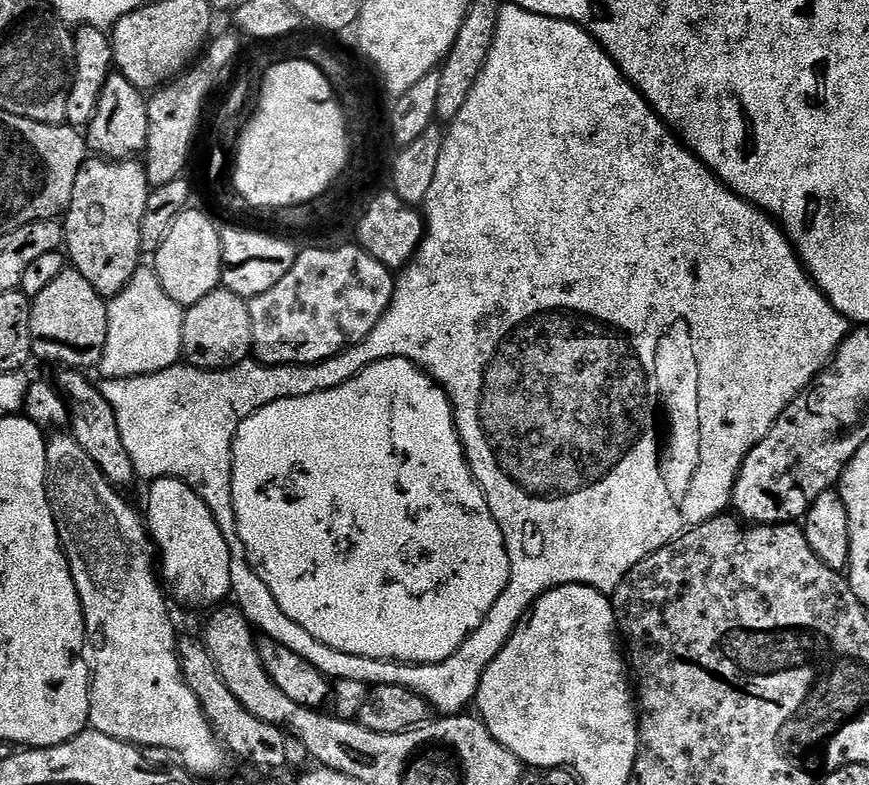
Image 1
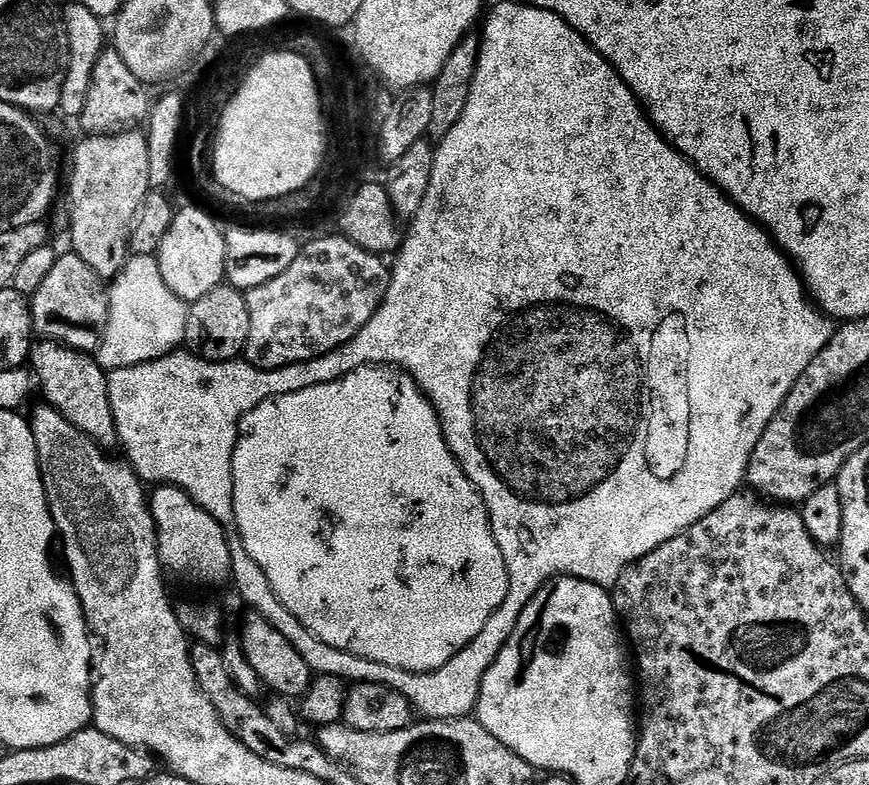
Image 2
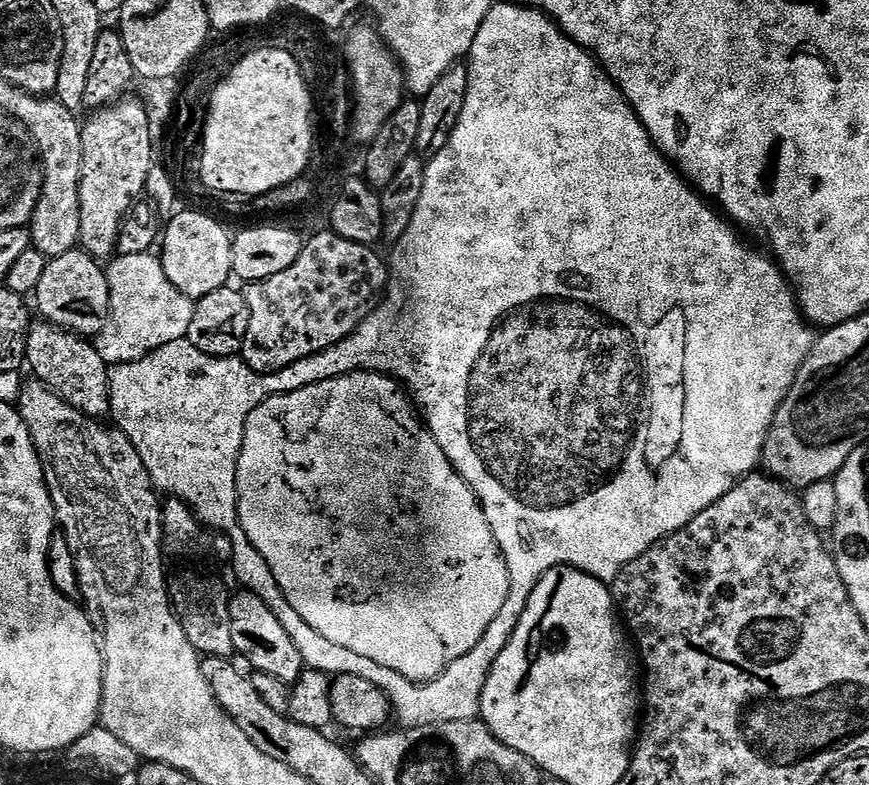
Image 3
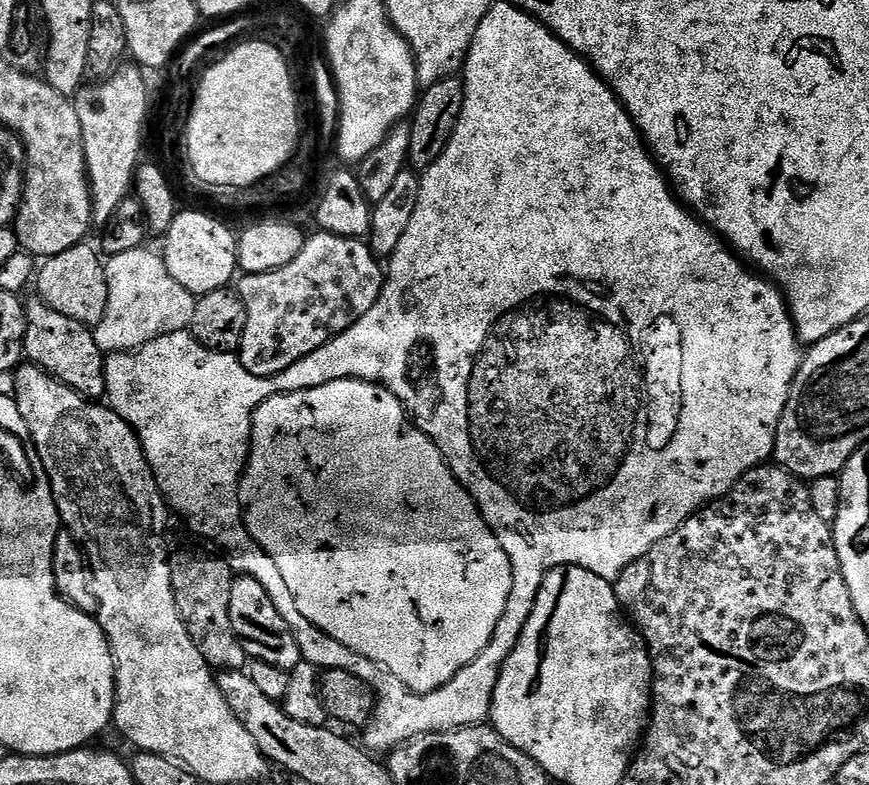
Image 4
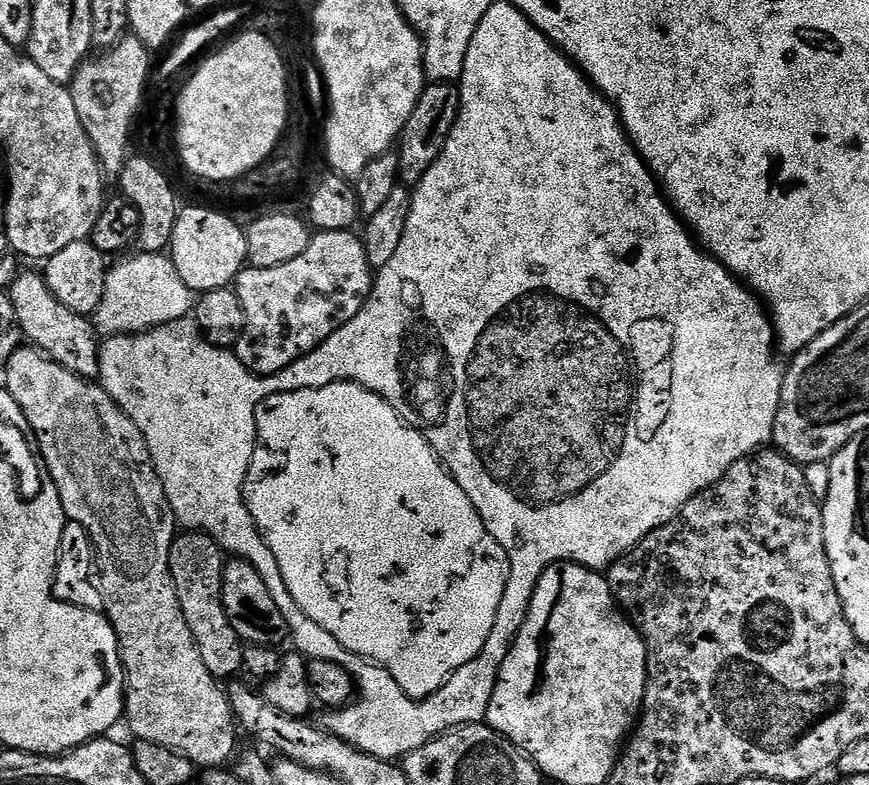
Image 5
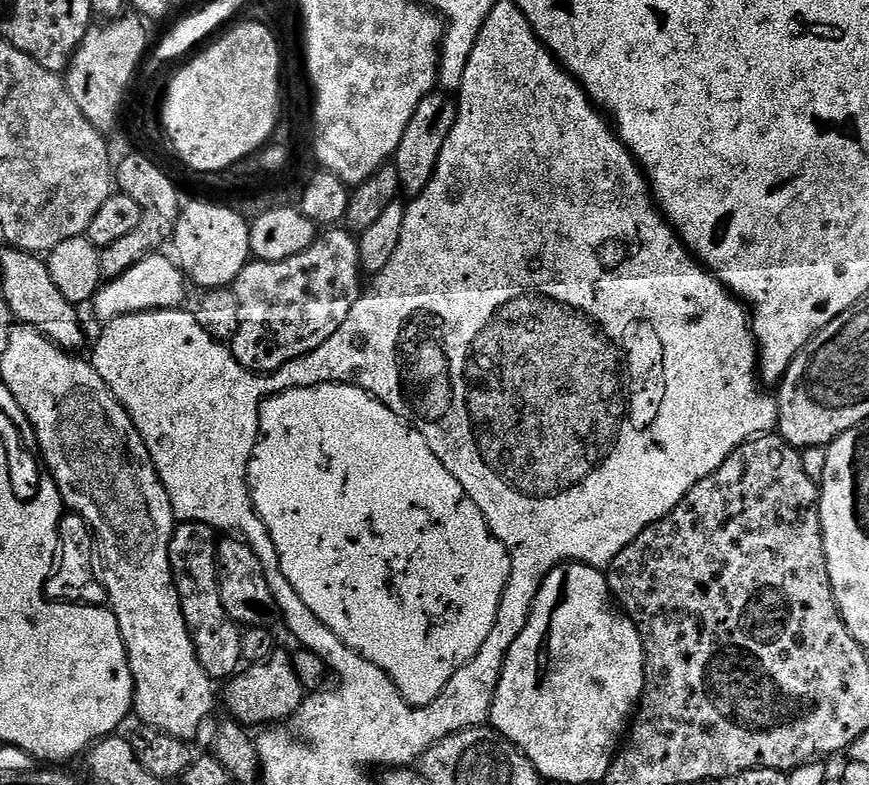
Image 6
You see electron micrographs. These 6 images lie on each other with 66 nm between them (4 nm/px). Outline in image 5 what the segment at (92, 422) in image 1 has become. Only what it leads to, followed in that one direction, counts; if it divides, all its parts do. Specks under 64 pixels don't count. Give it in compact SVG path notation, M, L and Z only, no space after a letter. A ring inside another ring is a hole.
M21 271L20 277L7 289L8 296L14 302L14 314L18 314L18 326L20 327L23 339L31 347L39 348L45 356L49 356L58 366L70 370L81 376L83 380L95 381L100 375L100 346L95 323L89 317L70 310L70 306L62 306L54 294L50 294L50 286L46 286L43 275L39 271Z

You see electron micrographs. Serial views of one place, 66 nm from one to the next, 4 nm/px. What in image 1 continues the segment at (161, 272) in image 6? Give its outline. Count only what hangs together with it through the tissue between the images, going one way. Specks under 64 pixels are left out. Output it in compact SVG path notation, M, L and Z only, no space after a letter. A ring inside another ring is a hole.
M147 266L137 268L134 278L130 278L128 285L117 296L111 297L107 305L106 346L98 365L104 380L145 376L181 363L185 309L162 290L162 282L158 282L155 270Z

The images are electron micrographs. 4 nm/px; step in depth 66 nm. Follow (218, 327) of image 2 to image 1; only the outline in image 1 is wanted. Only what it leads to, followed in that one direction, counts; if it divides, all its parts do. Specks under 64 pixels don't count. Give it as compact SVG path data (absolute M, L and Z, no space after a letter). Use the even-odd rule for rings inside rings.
M218 287L206 298L187 305L182 326L182 356L196 368L217 372L243 364L252 356L254 330L250 322L248 301L226 287Z

